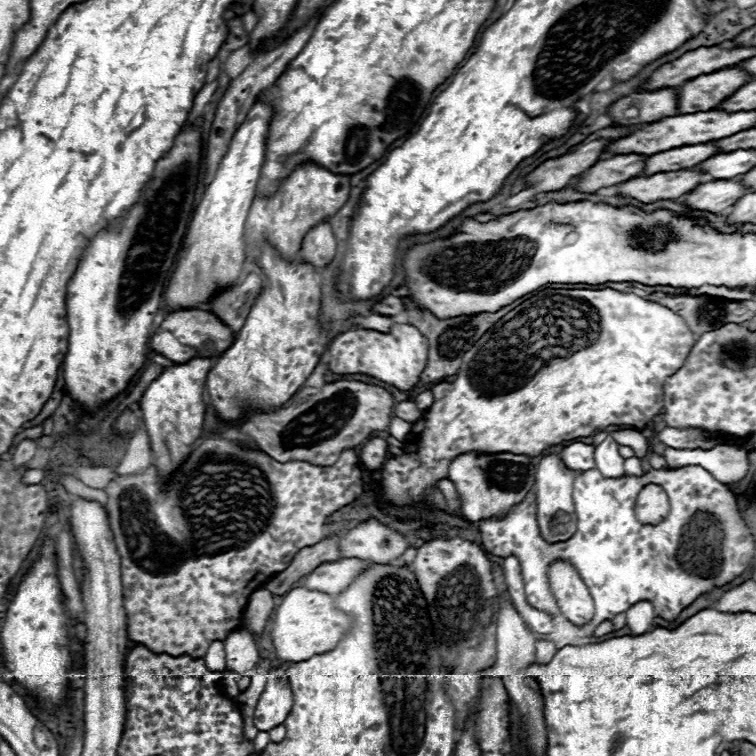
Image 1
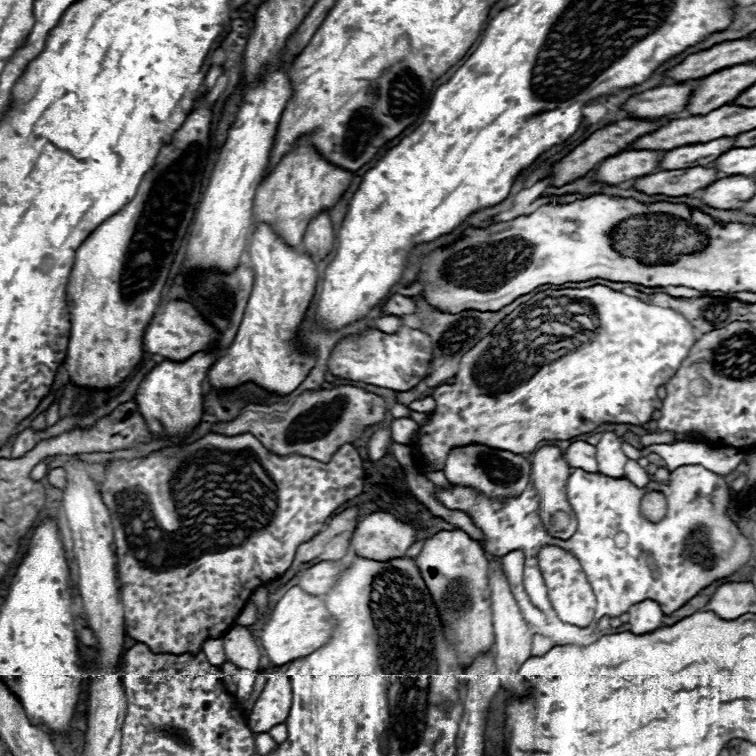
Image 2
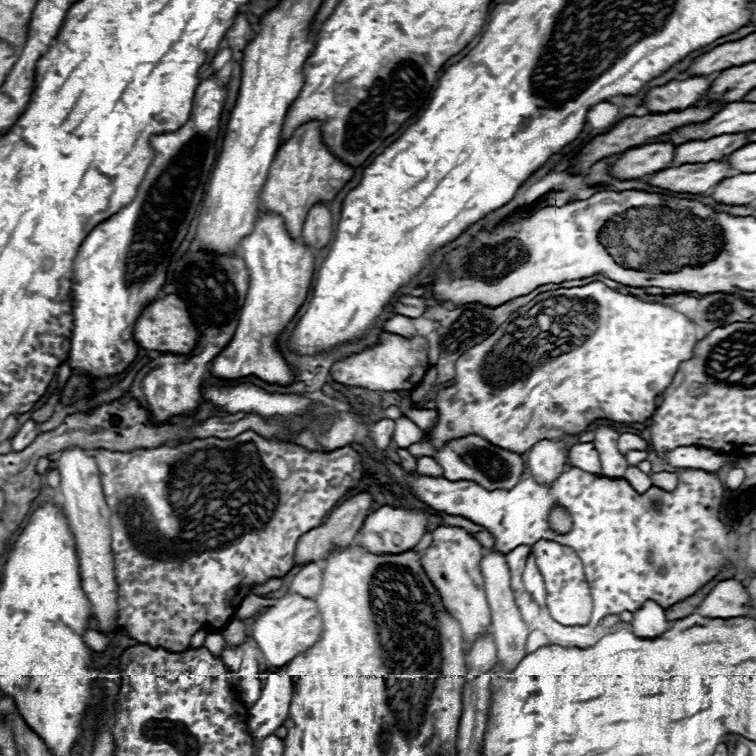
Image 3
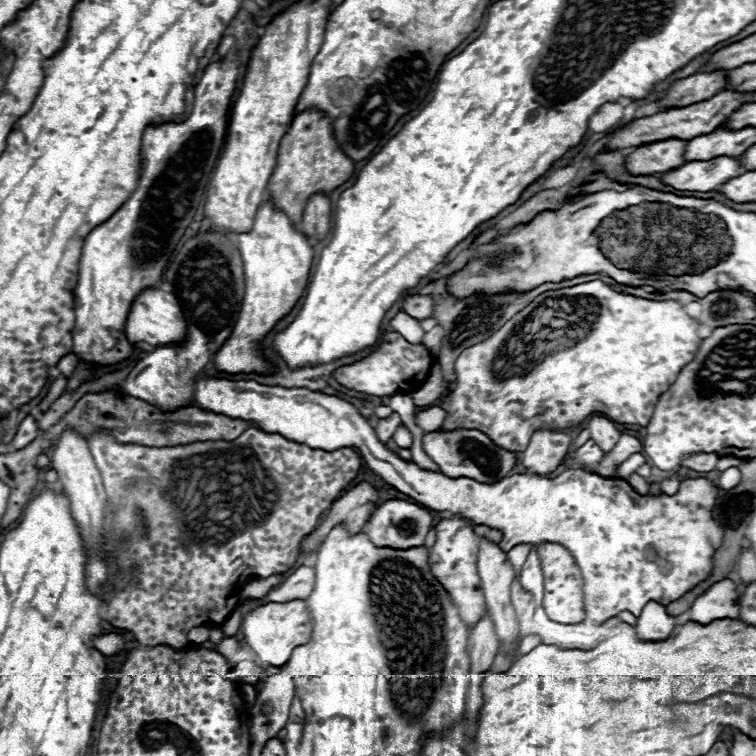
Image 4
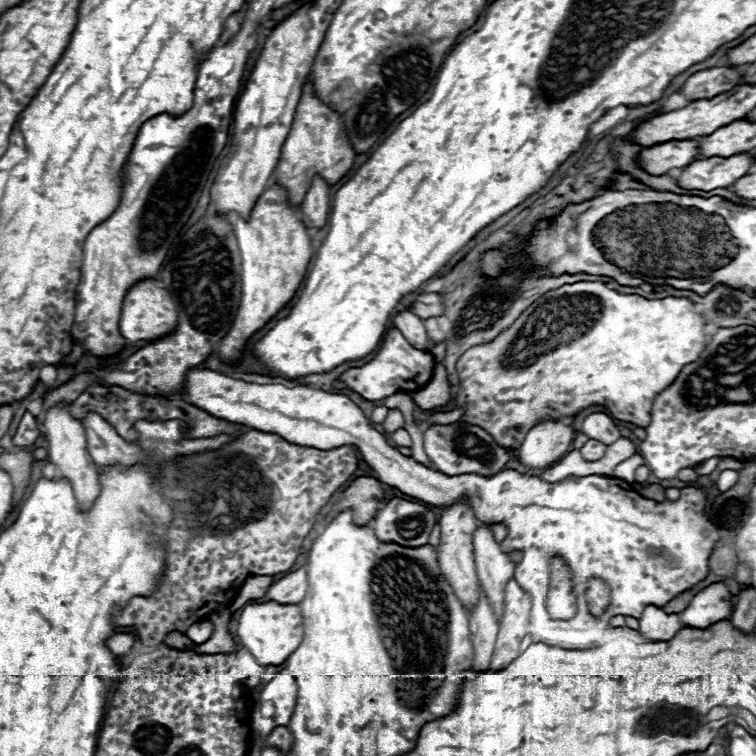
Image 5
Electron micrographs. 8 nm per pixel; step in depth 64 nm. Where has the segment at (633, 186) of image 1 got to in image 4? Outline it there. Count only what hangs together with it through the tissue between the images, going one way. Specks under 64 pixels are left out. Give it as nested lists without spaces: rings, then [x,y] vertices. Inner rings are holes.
[[[720,156],[704,162],[686,162],[666,174],[658,174],[658,178],[676,190],[690,190],[690,192],[710,192],[716,186],[728,182],[742,174],[742,168],[736,158]]]

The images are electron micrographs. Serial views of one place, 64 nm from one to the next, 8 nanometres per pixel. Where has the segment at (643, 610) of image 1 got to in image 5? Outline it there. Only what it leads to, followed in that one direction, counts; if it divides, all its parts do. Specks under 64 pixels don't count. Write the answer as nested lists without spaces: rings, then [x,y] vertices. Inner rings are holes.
[[[646,606],[640,620],[640,628],[638,632],[646,638],[646,640],[670,640],[676,636],[676,632],[684,626],[678,618],[678,614],[666,614],[660,606]]]

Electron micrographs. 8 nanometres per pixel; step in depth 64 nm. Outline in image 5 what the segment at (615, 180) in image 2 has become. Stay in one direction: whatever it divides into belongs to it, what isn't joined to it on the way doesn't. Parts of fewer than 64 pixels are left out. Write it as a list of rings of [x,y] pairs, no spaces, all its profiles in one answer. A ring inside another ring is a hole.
[[[668,140],[642,148],[638,154],[638,164],[648,174],[666,174],[670,168],[688,166],[696,158],[696,140]]]

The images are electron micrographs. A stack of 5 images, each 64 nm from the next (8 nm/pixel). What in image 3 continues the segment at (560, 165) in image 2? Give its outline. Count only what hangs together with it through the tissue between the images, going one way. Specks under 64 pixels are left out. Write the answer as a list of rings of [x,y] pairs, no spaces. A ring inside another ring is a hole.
[[[720,104],[720,106],[690,106],[686,110],[680,110],[680,112],[668,112],[668,114],[648,114],[648,116],[642,116],[642,118],[636,118],[636,116],[628,116],[628,118],[622,118],[614,128],[610,128],[608,132],[604,134],[598,134],[594,136],[572,160],[570,160],[570,168],[574,168],[574,174],[584,174],[594,162],[606,158],[606,156],[614,156],[614,154],[620,154],[620,152],[626,152],[628,148],[634,148],[634,146],[640,146],[644,144],[648,138],[656,138],[656,136],[662,136],[662,134],[668,134],[670,130],[674,130],[676,126],[684,126],[684,124],[694,124],[694,122],[704,122],[708,120],[712,114],[716,114],[718,110],[722,110],[726,104]]]

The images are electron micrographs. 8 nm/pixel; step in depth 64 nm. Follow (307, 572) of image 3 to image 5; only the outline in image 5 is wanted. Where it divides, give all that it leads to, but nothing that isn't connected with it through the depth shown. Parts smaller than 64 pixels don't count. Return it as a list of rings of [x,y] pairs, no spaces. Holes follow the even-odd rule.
[[[300,568],[296,572],[290,572],[282,580],[274,582],[264,598],[278,604],[298,604],[304,598],[306,590],[308,590],[308,574],[304,568]]]

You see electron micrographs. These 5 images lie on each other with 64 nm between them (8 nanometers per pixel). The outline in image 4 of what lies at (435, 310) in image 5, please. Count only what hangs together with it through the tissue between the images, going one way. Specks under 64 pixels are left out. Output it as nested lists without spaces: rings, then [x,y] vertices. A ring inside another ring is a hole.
[[[408,296],[404,302],[402,302],[402,310],[412,316],[412,318],[428,318],[434,310],[432,306],[432,298],[430,296]]]

